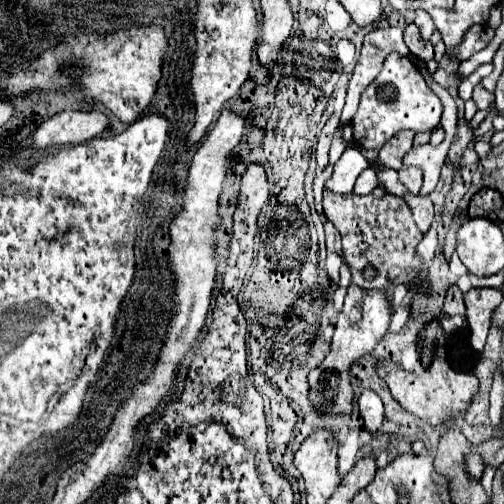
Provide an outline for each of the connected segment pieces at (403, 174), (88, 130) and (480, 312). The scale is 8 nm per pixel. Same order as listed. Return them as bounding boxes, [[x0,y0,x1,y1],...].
[[399,166,423,194],[33,110,109,150],[465,288,503,352]]

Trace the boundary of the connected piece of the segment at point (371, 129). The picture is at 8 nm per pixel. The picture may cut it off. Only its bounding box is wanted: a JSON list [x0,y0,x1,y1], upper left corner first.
[353,54,441,150]

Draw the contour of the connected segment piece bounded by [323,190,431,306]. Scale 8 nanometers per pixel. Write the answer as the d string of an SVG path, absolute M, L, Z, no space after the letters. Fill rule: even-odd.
M325 190L323 194L323 210L327 218L335 224L343 240L343 256L351 266L353 282L361 288L395 288L405 284L413 292L413 300L421 300L417 306L425 306L425 300L431 294L431 284L427 276L417 274L421 268L421 260L417 258L417 244L423 238L423 232L417 228L413 220L411 208L397 196L391 196L387 190L373 190L367 196L357 194L333 194ZM373 264L377 268L377 278L373 282L365 282L361 270Z

